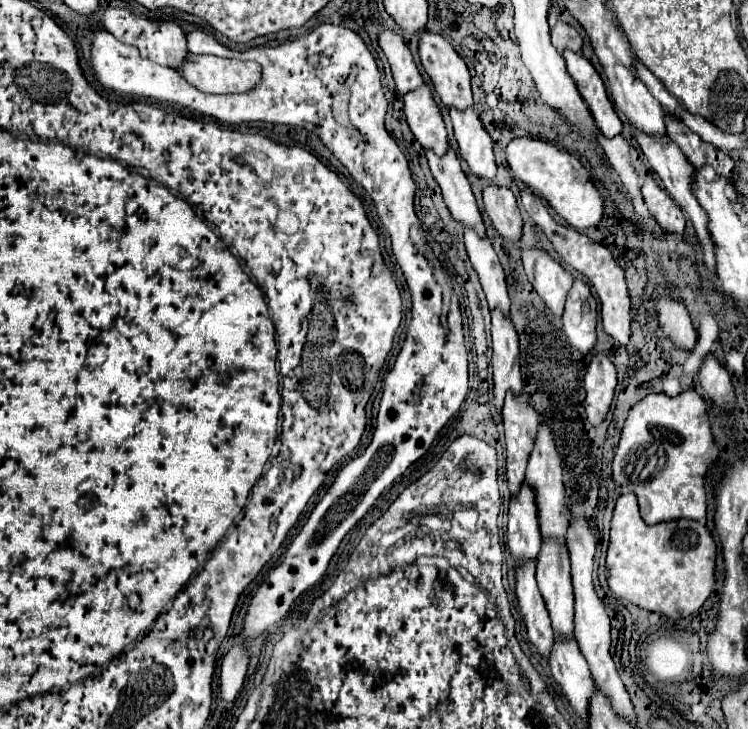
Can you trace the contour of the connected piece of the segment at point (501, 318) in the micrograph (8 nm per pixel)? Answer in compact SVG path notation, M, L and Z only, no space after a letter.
M492 309L492 343L494 343L494 355L492 355L494 403L496 409L502 409L506 391L514 391L516 395L522 391L522 377L520 377L520 357L518 357L518 333L514 329L510 315L502 313L500 309Z

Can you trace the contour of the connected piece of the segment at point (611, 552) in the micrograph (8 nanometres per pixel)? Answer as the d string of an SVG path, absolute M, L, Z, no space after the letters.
M624 493L616 501L610 529L610 545L606 555L606 577L616 597L628 599L630 603L642 609L658 611L670 619L682 619L698 611L704 605L704 601L712 595L716 583L714 567L716 567L716 543L710 531L702 523L690 519L676 519L646 527L646 523L638 513L638 501L634 493Z

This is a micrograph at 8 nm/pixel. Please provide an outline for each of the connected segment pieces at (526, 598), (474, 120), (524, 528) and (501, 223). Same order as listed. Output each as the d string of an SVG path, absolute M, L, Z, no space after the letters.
M526 565L526 569L516 569L516 595L518 595L520 611L526 621L528 637L536 645L538 653L544 659L548 659L550 649L554 645L554 631L550 627L546 605L534 581L534 565Z
M468 107L464 111L450 109L450 119L454 125L454 135L456 135L462 159L478 177L492 181L496 175L492 139L486 133L474 107Z
M522 483L520 493L512 495L508 511L508 549L514 555L516 563L534 561L538 557L542 535L538 533L538 509L534 509L534 493Z
M486 185L482 191L484 209L492 219L496 231L508 241L518 241L522 233L522 217L516 205L516 197L508 187Z

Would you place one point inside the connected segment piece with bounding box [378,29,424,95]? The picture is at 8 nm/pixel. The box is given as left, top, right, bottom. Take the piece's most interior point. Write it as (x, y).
(406, 74)

